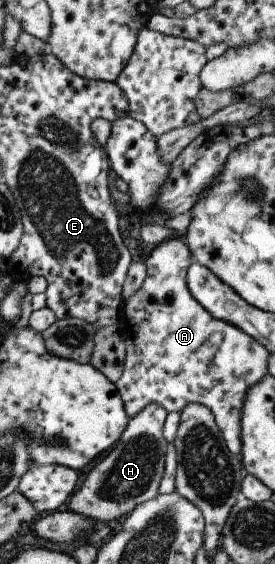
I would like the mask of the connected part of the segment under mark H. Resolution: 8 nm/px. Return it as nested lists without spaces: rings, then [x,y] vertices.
[[[150,402],[133,418],[129,418],[112,449],[99,459],[84,477],[82,485],[71,495],[67,509],[84,514],[92,521],[112,521],[128,515],[140,502],[154,499],[163,474],[163,459],[167,446],[162,435],[166,414],[161,405]]]

